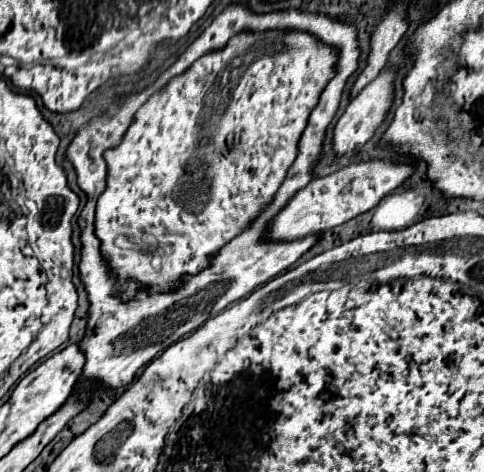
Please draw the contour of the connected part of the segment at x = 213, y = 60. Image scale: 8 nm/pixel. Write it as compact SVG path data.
M258 32L258 34L244 34L234 36L226 50L218 50L214 54L202 56L194 66L188 70L188 74L176 76L170 80L170 84L154 94L142 110L138 110L134 124L128 128L124 140L114 150L106 152L108 162L108 186L98 198L96 208L96 236L102 242L102 252L108 258L110 266L118 270L118 278L138 278L138 282L150 284L150 290L174 290L180 286L182 274L198 274L198 270L208 266L208 254L214 254L222 244L232 240L242 228L246 228L252 218L258 216L260 208L270 202L274 190L280 186L280 182L286 178L286 170L290 162L294 162L294 152L298 144L298 136L302 134L306 126L306 118L312 106L318 102L318 94L322 86L334 76L334 64L336 64L336 52L334 48L322 46L312 34L308 32Z

